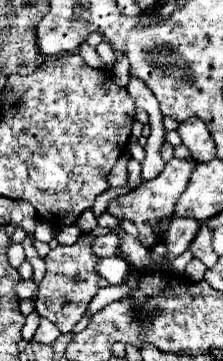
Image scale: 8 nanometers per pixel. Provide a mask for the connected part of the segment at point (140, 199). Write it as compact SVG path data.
M172 158L172 160L164 166L162 174L158 174L154 180L142 182L136 190L128 192L126 196L116 198L116 200L108 206L108 212L110 212L114 218L118 218L118 220L130 220L130 222L134 222L136 228L138 228L138 240L140 240L140 244L142 244L144 248L156 246L158 242L162 242L162 236L158 236L158 234L154 232L154 226L160 224L160 222L166 220L166 218L172 218L174 206L176 206L180 194L186 190L188 180L190 180L190 174L192 174L194 168L196 168L196 162L194 162L194 160L178 160L178 158Z

